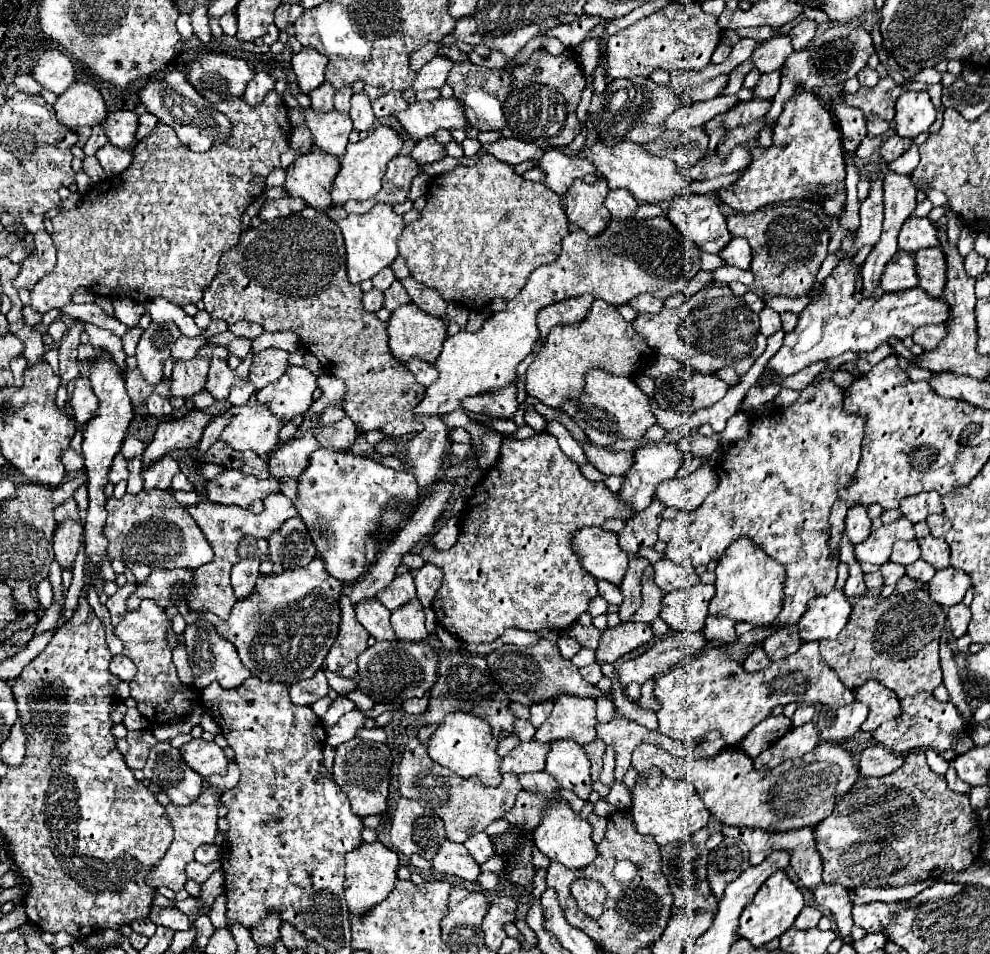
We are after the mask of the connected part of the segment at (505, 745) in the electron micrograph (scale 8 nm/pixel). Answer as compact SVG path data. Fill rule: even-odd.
M512 734L512 736L508 736L508 738L502 738L500 742L498 742L498 748L496 748L496 754L500 756L500 758L504 758L516 744L520 744L520 738L516 736L516 734Z

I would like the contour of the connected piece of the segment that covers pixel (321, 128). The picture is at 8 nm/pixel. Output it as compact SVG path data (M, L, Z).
M302 108L302 110L304 110L304 122L312 130L316 146L340 158L346 150L348 134L352 132L350 116L338 110L330 110L324 114L312 108Z

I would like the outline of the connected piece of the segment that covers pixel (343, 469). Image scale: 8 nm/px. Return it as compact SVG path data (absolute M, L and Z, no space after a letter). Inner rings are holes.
M318 448L310 454L308 468L298 476L298 498L292 502L310 532L316 546L316 558L324 560L326 572L344 584L354 584L366 574L366 542L370 538L390 542L382 530L384 510L396 506L398 502L408 502L408 514L412 516L418 496L418 482L414 474L406 470L398 472L386 468L372 458L350 454L348 450Z

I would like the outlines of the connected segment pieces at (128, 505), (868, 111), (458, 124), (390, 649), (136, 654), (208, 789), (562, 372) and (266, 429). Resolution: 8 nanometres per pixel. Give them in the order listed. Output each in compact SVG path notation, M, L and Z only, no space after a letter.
M142 490L140 494L126 494L124 498L116 500L110 498L106 502L106 526L104 526L104 536L108 538L108 558L110 560L122 560L126 564L126 568L130 568L130 572L136 576L138 584L146 582L146 578L150 576L150 572L154 568L198 568L206 562L212 560L212 548L208 546L208 540L204 538L204 534L200 532L200 528L192 522L192 516L188 514L186 508L182 508L168 490Z
M884 76L878 80L874 88L860 88L856 94L844 94L846 102L852 102L854 106L860 106L864 110L866 118L872 114L878 114L884 120L894 118L894 102L902 94L902 86L896 84L894 78Z
M438 98L438 100L426 100L410 104L404 112L394 112L392 116L398 118L402 128L414 138L422 140L426 136L432 136L436 130L446 128L466 128L462 106L456 102L456 98Z
M376 642L366 648L358 658L358 688L370 696L374 702L396 702L408 698L422 698L432 690L438 676L438 654L428 642Z
M144 600L140 604L140 610L128 612L120 626L116 626L116 636L124 644L124 656L128 656L138 672L130 682L130 696L136 700L136 708L142 716L146 716L150 722L168 722L172 718L188 716L192 710L192 704L198 700L198 694L192 686L182 684L176 676L176 668L172 662L172 650L167 643L167 632L171 626L166 612L154 602Z
M206 780L202 784L202 794L188 806L176 806L176 804L168 804L166 806L166 812L174 824L174 840L166 852L166 856L148 872L148 876L144 878L144 882L158 890L160 886L168 886L170 890L178 892L184 888L186 884L186 864L194 860L194 850L202 844L216 844L216 836L218 836L218 826L216 826L216 820L218 820L218 808L220 808L220 796L222 796L222 790L216 790L212 788Z
M596 298L584 320L576 324L554 326L550 330L540 352L528 366L526 392L550 408L560 408L566 398L578 398L584 386L584 374L588 370L604 368L610 374L632 378L644 372L648 364L654 362L654 358L656 354L644 342L644 338L636 334L632 324L626 322L614 306L606 304L602 298Z
M252 396L252 404L238 408L238 414L232 418L228 428L224 428L220 440L228 442L234 450L254 450L256 454L266 456L280 442L278 432L284 424L286 420L272 418L270 408Z

